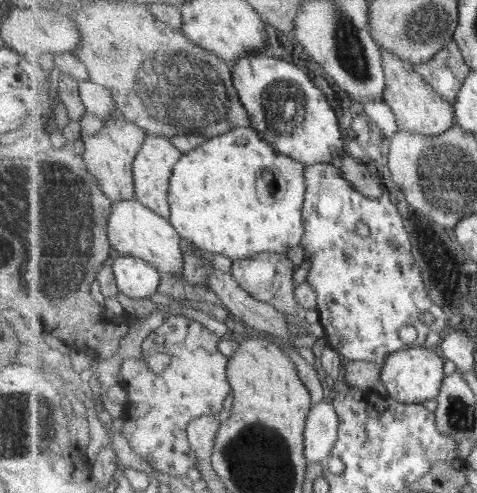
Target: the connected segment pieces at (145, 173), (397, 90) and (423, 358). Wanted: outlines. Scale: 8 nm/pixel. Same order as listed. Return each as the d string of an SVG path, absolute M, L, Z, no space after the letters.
M156 134L146 135L145 142L134 162L134 180L136 184L136 198L153 212L160 213L161 216L171 218L171 205L169 204L170 179L173 176L174 168L183 152L167 136L157 136Z
M380 47L380 50L386 74L384 100L395 114L399 130L429 136L447 132L456 122L456 108L452 101L437 92L436 88L416 72L409 61L404 61L399 55L383 47Z
M408 348L393 352L382 367L382 383L389 396L403 403L421 404L426 400L436 400L444 384L444 358L437 354L435 348Z

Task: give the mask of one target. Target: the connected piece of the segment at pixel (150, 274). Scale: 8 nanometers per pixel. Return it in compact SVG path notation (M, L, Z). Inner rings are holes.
M120 255L112 266L119 292L136 299L147 299L151 294L157 293L162 276L149 261Z

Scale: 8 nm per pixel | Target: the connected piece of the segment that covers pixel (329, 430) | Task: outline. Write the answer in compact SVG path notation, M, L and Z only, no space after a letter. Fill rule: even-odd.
M333 402L313 403L305 425L305 455L308 463L325 463L339 440L340 418Z

